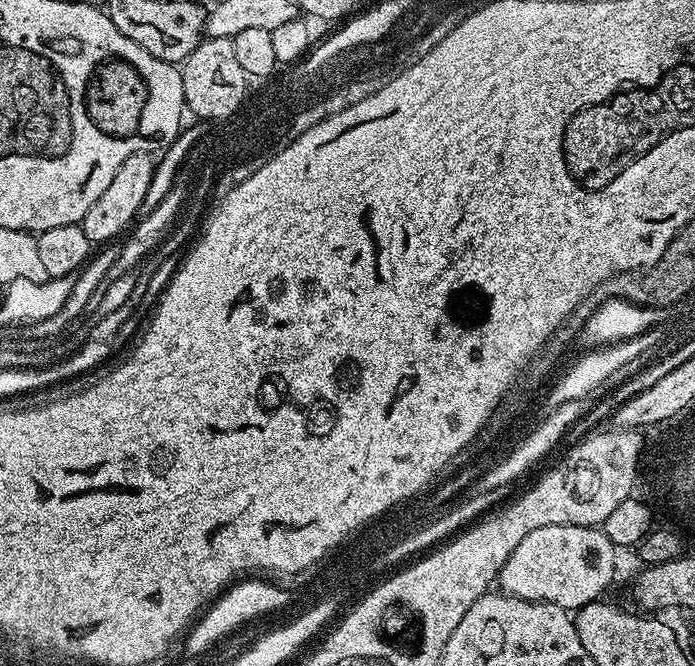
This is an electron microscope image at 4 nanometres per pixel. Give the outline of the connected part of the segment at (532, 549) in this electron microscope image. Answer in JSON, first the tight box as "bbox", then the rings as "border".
{"bbox":[498,526,618,610],"border":[[[542,526],[522,542],[506,558],[498,577],[498,584],[510,596],[517,596],[523,600],[544,600],[548,604],[557,604],[569,610],[586,606],[591,600],[601,599],[604,591],[612,584],[612,575],[616,572],[616,555],[618,549],[606,538],[606,534],[599,527],[586,526]]]}

